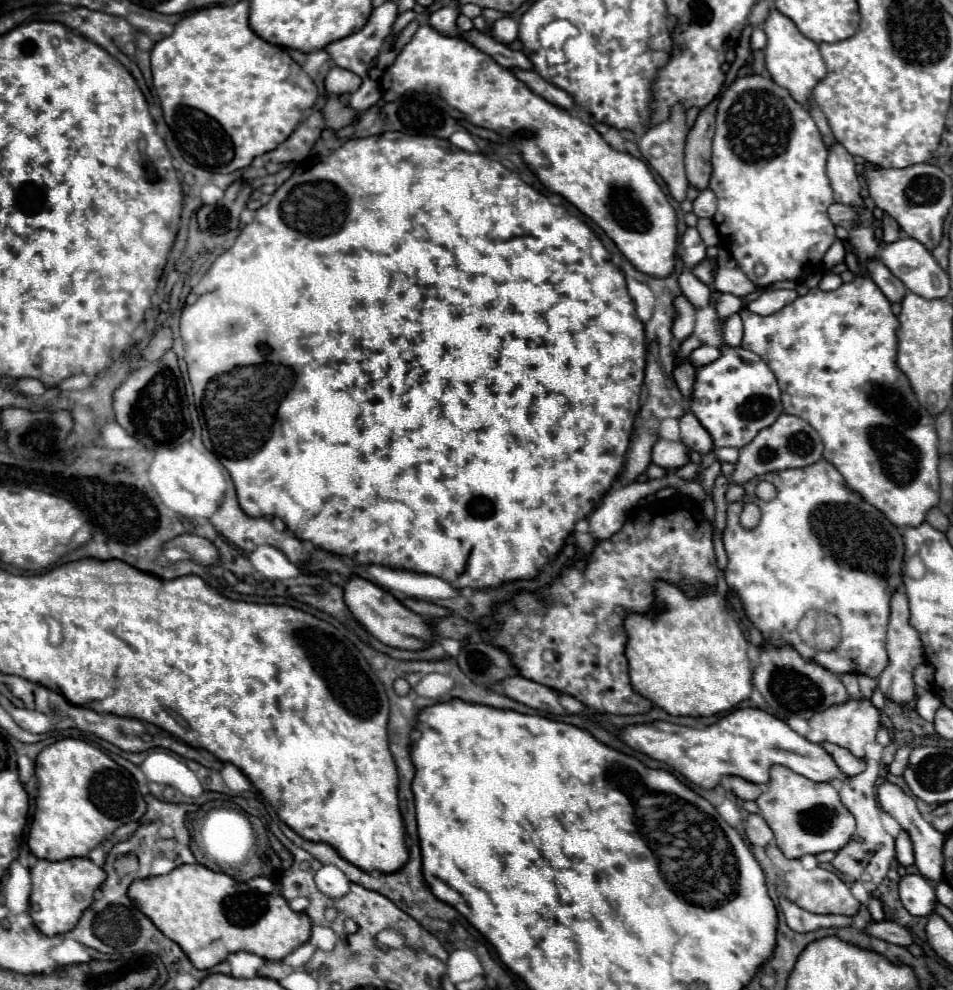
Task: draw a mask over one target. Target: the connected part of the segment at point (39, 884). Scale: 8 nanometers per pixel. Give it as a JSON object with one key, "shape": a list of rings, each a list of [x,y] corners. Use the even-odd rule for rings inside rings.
{"shape":[[[68,858],[60,862],[38,860],[30,870],[32,878],[32,894],[30,894],[30,910],[34,924],[46,936],[64,934],[78,924],[82,912],[92,904],[94,890],[106,880],[106,872],[96,866],[88,858]]]}

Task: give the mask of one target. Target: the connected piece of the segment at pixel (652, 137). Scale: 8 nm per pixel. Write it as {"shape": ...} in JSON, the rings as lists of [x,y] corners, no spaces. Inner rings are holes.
{"shape":[[[674,106],[672,114],[670,114],[670,120],[658,124],[656,128],[650,128],[642,136],[642,140],[640,140],[640,152],[642,152],[642,156],[646,156],[648,164],[662,176],[662,180],[668,186],[668,192],[672,194],[672,198],[678,204],[686,200],[686,190],[688,190],[688,180],[686,180],[686,174],[684,174],[684,142],[686,142],[686,134],[688,134],[688,128],[686,128],[684,108],[682,106]],[[654,146],[658,146],[662,150],[660,156],[654,156],[650,152]]]}

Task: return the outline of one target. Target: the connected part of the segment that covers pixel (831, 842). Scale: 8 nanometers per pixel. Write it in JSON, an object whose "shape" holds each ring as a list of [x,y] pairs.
{"shape":[[[774,766],[770,770],[768,790],[756,800],[762,818],[774,832],[776,846],[786,858],[802,858],[804,854],[820,854],[826,850],[840,850],[854,832],[854,816],[840,802],[838,792],[826,782],[812,782],[790,768]]]}

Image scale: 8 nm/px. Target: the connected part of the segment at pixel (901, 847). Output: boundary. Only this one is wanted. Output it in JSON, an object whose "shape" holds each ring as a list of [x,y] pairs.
{"shape":[[[902,830],[896,838],[896,860],[900,866],[912,866],[914,864],[914,852],[912,852],[912,842],[908,834]]]}

